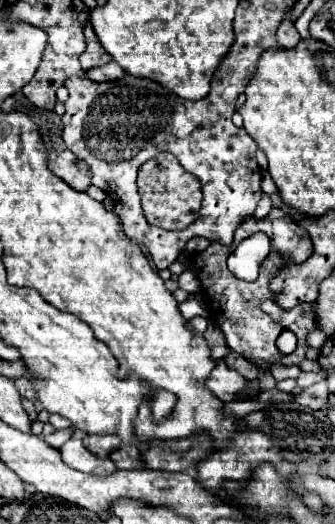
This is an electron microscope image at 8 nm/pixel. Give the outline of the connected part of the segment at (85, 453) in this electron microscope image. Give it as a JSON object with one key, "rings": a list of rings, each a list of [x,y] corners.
{"rings":[[[71,438],[67,440],[61,448],[61,454],[63,454],[63,460],[75,468],[75,470],[81,470],[81,472],[89,472],[89,474],[103,474],[103,460],[99,460],[97,456],[93,456],[81,440],[77,438]]]}

